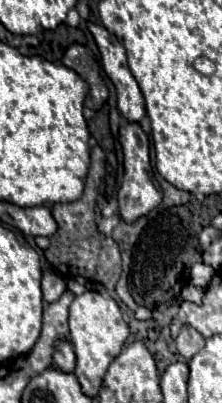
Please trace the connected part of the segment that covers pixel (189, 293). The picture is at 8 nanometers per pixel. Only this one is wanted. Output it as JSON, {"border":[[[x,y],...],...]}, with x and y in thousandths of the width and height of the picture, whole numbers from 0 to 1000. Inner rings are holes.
{"border":[[[838,707],[829,717],[820,717],[820,747],[856,747],[856,752],[874,752],[874,757],[910,757],[910,742],[919,742],[919,722],[910,717],[892,717],[883,707]]]}

